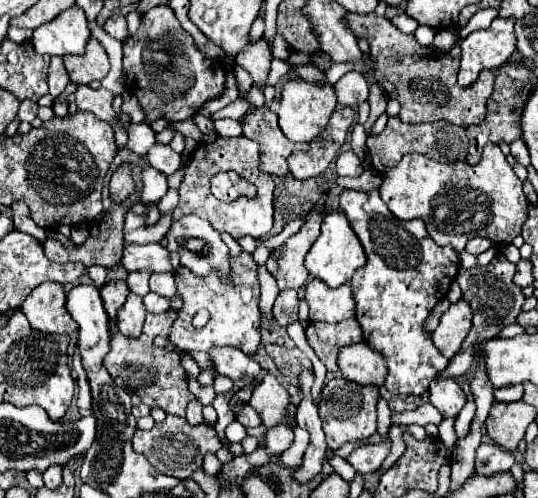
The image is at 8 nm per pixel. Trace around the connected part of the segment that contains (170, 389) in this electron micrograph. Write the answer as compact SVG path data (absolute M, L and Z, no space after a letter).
M168 308L164 314L156 314L156 316L148 314L146 328L156 328L156 332L152 332L152 330L142 332L140 338L126 338L124 334L116 332L110 342L110 352L104 358L104 366L120 388L124 388L128 394L138 394L140 400L144 404L148 404L150 408L160 406L166 414L184 416L186 406L194 396L188 390L188 376L180 364L180 354L156 346L156 370L154 370L154 344L148 342L148 338L154 338L154 334L168 338L170 326L176 320L176 316L178 314L172 308Z

